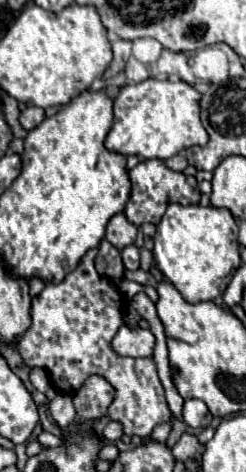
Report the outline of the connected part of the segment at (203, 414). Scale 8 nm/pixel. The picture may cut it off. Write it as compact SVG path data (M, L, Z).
M188 399L188 401L184 401L182 419L192 429L204 429L204 427L208 427L212 423L212 415L210 415L206 403L200 401L200 399Z

